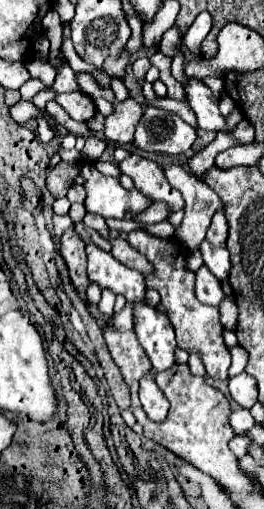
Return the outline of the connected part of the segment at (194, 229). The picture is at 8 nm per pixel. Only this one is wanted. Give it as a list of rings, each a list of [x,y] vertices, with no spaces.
[[[166,166],[164,174],[168,182],[182,192],[186,202],[184,206],[186,214],[182,224],[176,228],[176,238],[190,250],[196,250],[206,236],[212,216],[222,208],[222,202],[208,184],[196,180],[182,166]]]

